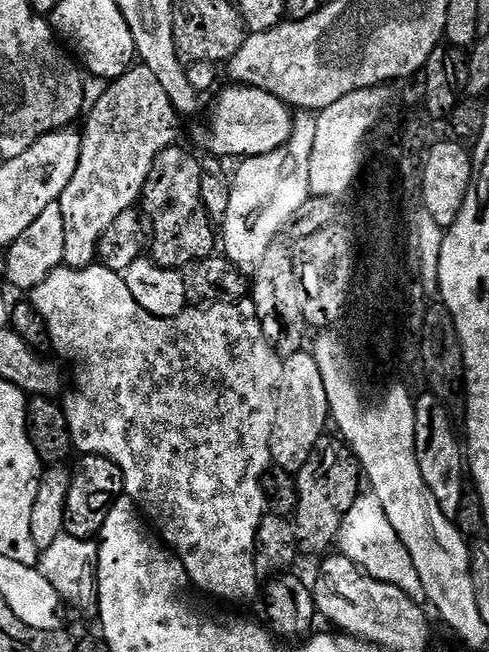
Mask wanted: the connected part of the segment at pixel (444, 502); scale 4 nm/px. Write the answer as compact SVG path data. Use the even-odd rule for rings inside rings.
M426 392L415 399L416 457L422 477L424 477L443 514L454 520L458 518L457 514L460 510L460 488L454 478L464 474L464 458L461 443L459 446L452 430L448 412L439 400L441 399L432 392Z

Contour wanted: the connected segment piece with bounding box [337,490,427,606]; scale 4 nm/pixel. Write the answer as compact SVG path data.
M371 490L361 493L348 510L341 524L337 543L339 553L349 558L367 576L400 588L415 604L422 606L427 603L426 591L422 588L408 549L388 521L380 499Z

